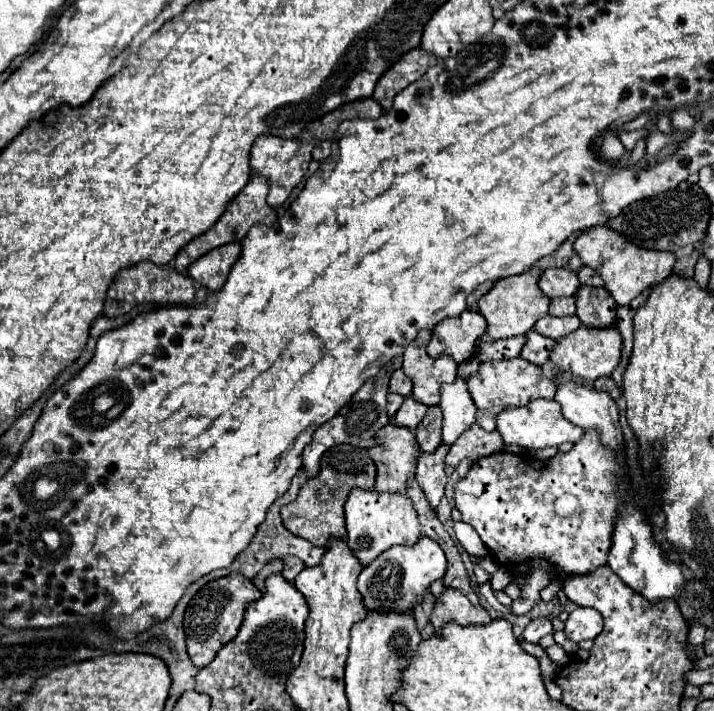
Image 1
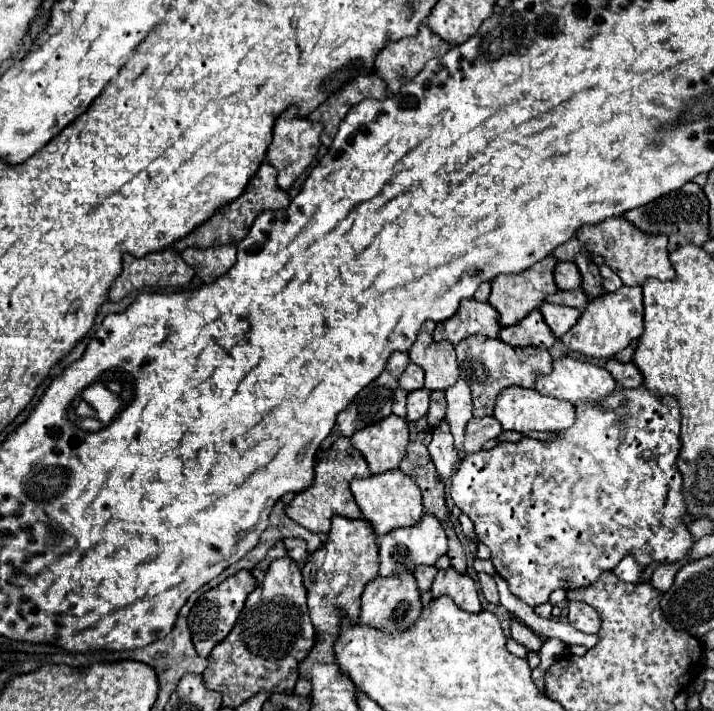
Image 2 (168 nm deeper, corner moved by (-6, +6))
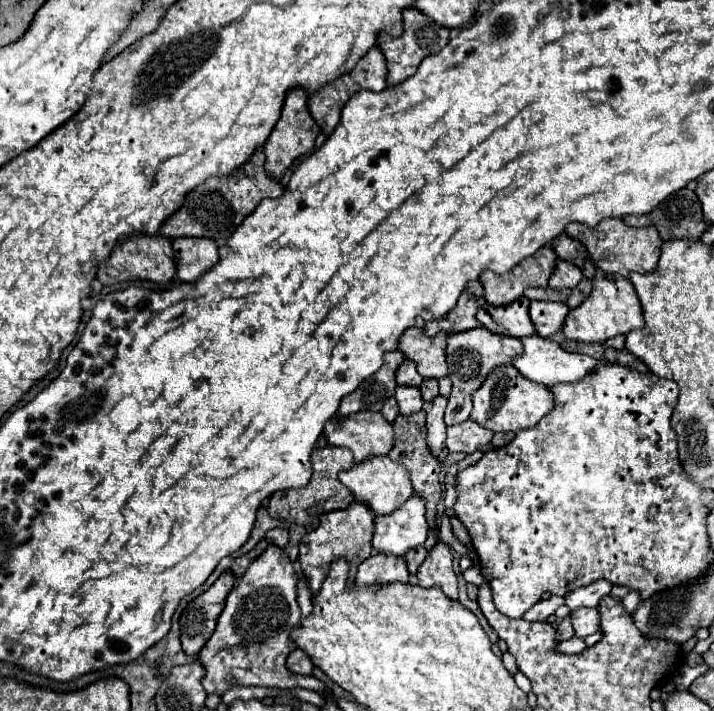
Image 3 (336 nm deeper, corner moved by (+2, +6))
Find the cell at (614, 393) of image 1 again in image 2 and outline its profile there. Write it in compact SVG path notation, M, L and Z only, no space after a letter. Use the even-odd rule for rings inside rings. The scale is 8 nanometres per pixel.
M611 358L605 368L611 372L611 376L615 378L617 386L621 388L635 388L643 384L643 374L639 372L639 368L633 362L619 362L615 358Z

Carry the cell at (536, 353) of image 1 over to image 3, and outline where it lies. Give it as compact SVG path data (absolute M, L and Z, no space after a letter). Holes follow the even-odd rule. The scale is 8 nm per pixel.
M519 298L519 300L515 300L511 306L503 308L503 310L485 304L477 312L477 320L481 322L481 326L491 330L493 334L525 338L525 336L531 336L531 334L537 332L533 328L527 304L529 304L527 298Z

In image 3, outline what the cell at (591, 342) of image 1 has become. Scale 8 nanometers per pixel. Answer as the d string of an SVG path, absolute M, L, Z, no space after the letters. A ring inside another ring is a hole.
M597 270L593 278L591 294L585 298L581 306L577 306L577 310L571 310L569 316L565 318L563 336L567 340L577 340L577 342L605 342L609 338L639 328L643 328L643 314L633 284L623 276L605 274ZM595 306L599 306L599 310Z

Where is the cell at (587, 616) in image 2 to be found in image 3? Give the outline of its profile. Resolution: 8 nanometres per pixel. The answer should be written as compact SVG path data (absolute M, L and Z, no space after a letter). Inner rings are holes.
M579 608L577 612L569 612L569 618L579 638L585 638L599 630L599 614L595 608Z

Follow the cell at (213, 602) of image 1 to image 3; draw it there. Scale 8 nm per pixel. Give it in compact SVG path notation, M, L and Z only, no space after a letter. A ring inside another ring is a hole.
M229 570L223 572L207 592L197 596L183 610L179 624L181 624L181 644L185 654L197 656L201 648L207 644L207 640L215 632L217 618L225 608L225 600L233 590L233 584L235 576Z

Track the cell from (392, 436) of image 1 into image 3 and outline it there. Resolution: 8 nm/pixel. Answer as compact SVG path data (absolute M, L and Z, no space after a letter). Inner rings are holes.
M357 412L339 426L331 418L325 426L325 438L331 446L351 450L355 462L363 462L373 456L387 456L393 448L393 426L381 412Z

